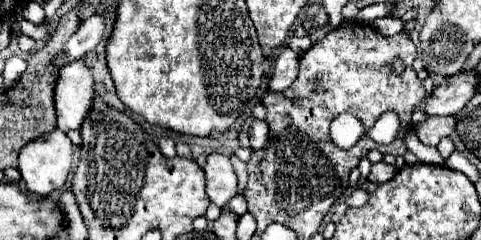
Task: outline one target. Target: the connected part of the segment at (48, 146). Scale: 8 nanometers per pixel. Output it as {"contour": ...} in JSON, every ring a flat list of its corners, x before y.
{"contour":[[53,130,21,148,19,154,19,172,21,178,25,180,25,186,29,192,39,194,39,196,49,196,57,190,63,188,69,172,71,172,71,162,73,162,73,144,67,138,65,132]]}

